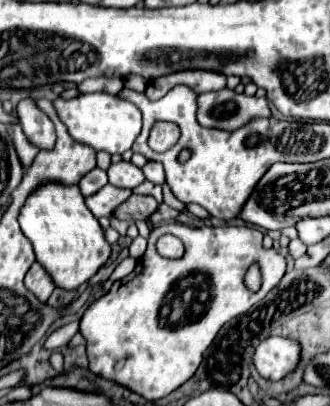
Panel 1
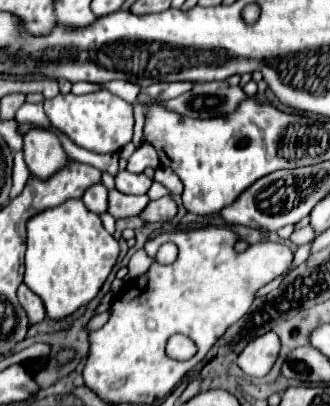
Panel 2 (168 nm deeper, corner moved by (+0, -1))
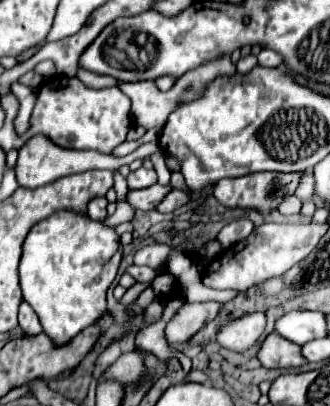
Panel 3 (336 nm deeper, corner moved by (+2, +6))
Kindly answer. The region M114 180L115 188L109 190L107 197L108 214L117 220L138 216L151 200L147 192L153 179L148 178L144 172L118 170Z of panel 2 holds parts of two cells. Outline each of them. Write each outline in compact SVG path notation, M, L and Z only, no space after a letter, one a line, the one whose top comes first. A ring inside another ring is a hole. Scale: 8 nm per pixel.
M118 170L114 180L115 189L120 190L120 193L132 195L147 194L153 182L144 172L132 173L127 170Z
M109 190L107 197L107 212L114 219L138 216L148 206L148 194L132 195L120 193L120 190Z

